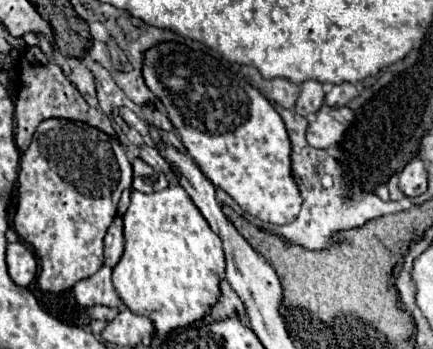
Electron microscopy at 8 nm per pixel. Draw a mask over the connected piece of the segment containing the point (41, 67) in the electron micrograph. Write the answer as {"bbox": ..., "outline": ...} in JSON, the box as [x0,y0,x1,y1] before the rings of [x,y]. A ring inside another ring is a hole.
{"bbox":[16,46,118,152],"outline":[[[28,46],[22,54],[20,82],[22,82],[22,86],[20,86],[18,100],[16,100],[16,146],[20,148],[20,152],[24,152],[30,146],[36,126],[46,118],[80,120],[80,122],[86,122],[86,124],[106,132],[112,138],[118,138],[116,130],[112,128],[110,118],[106,114],[102,114],[100,110],[88,106],[84,96],[76,90],[76,86],[62,74],[62,68],[58,64],[50,62],[38,46]]]}

